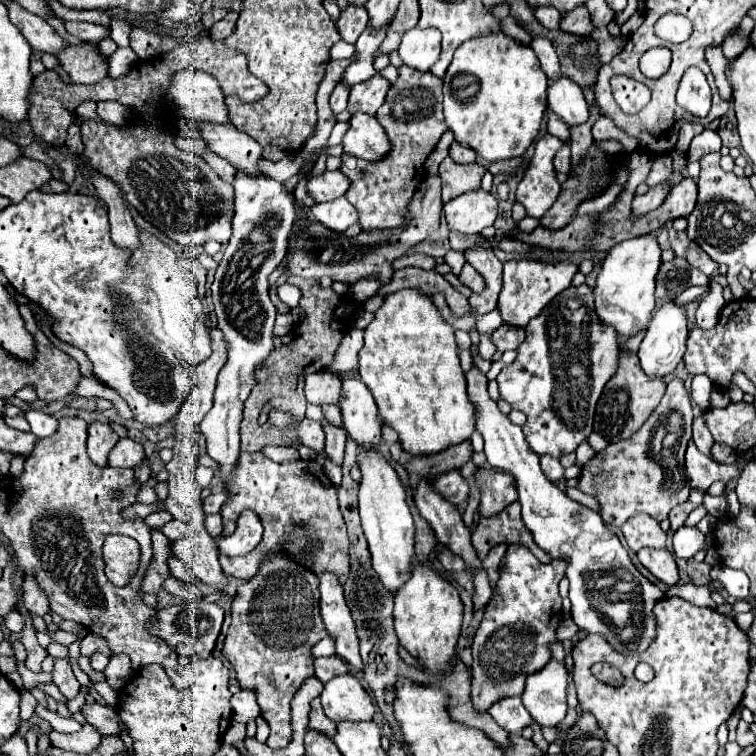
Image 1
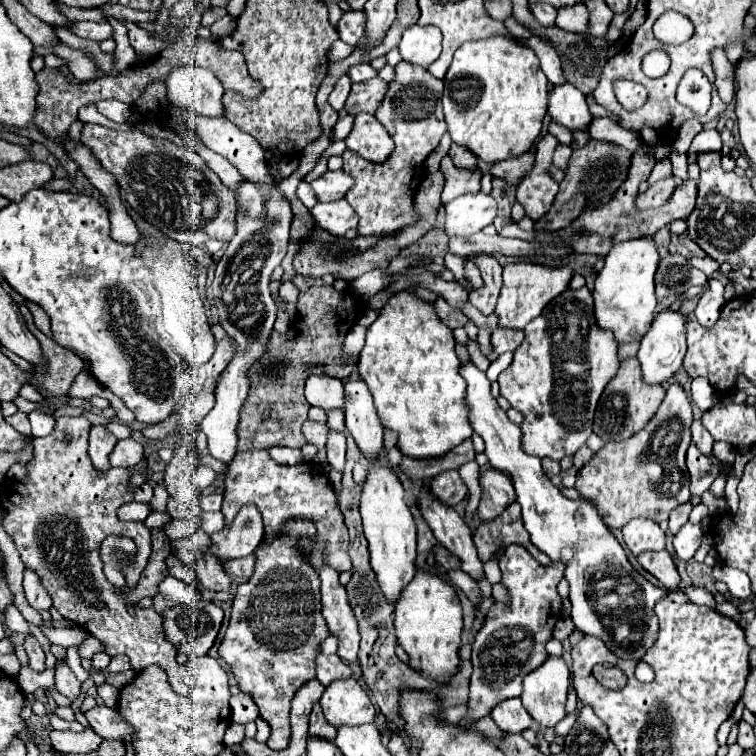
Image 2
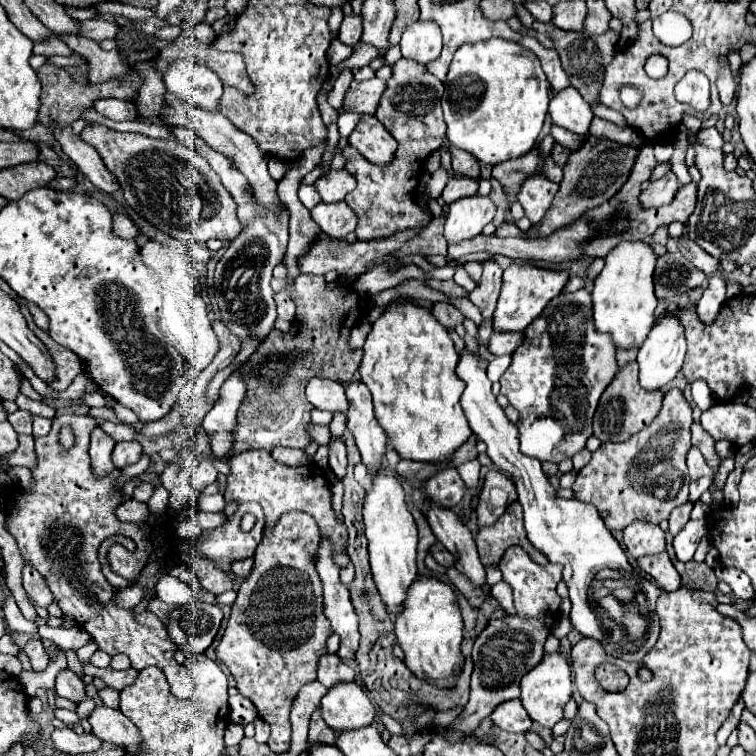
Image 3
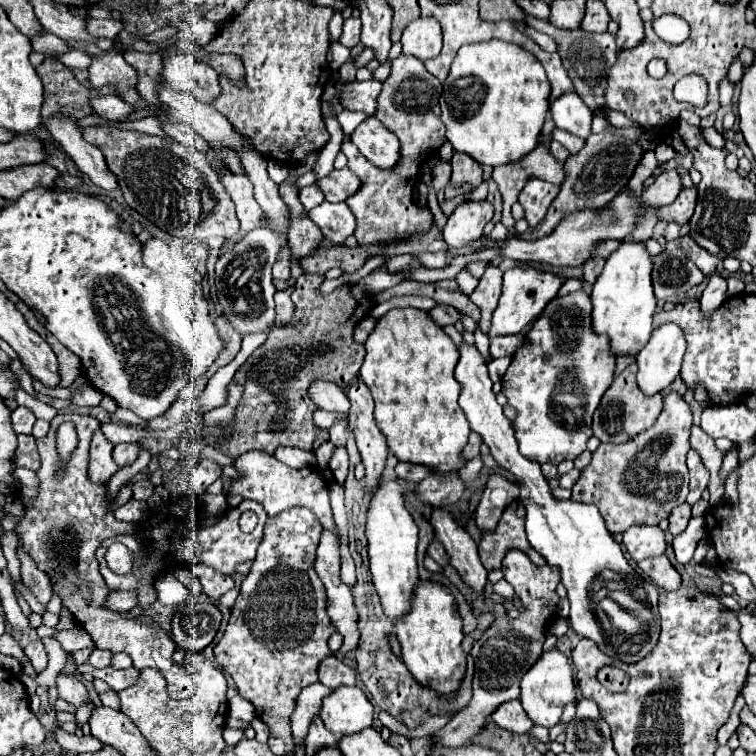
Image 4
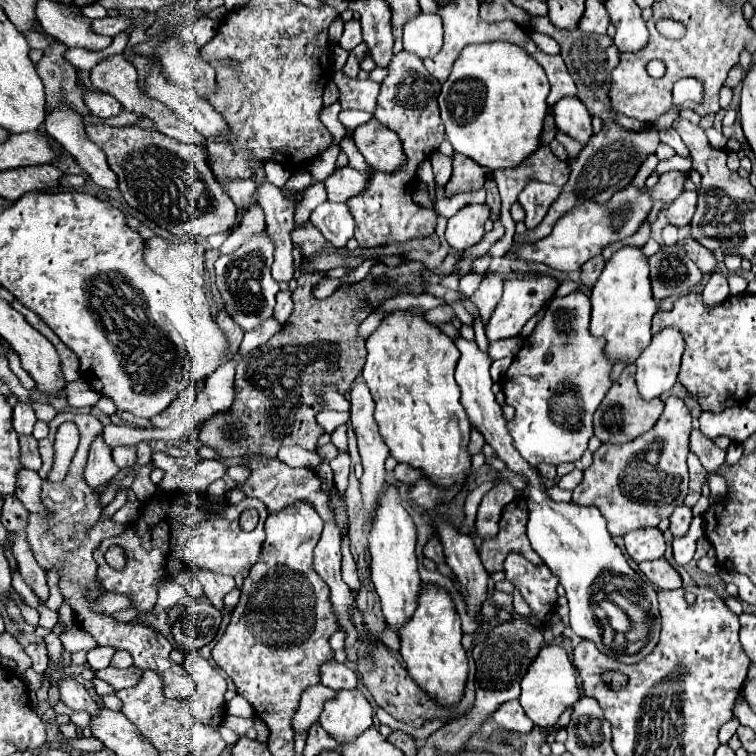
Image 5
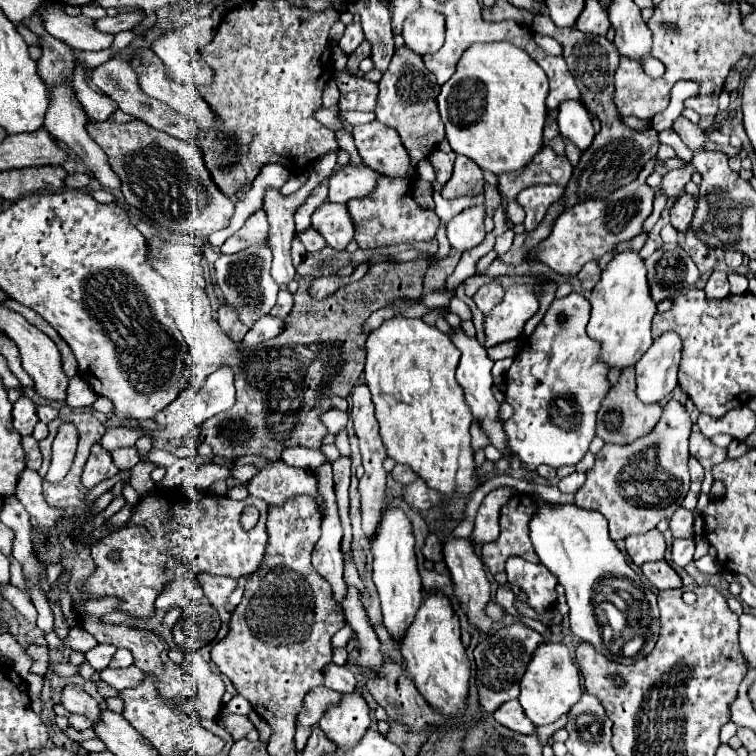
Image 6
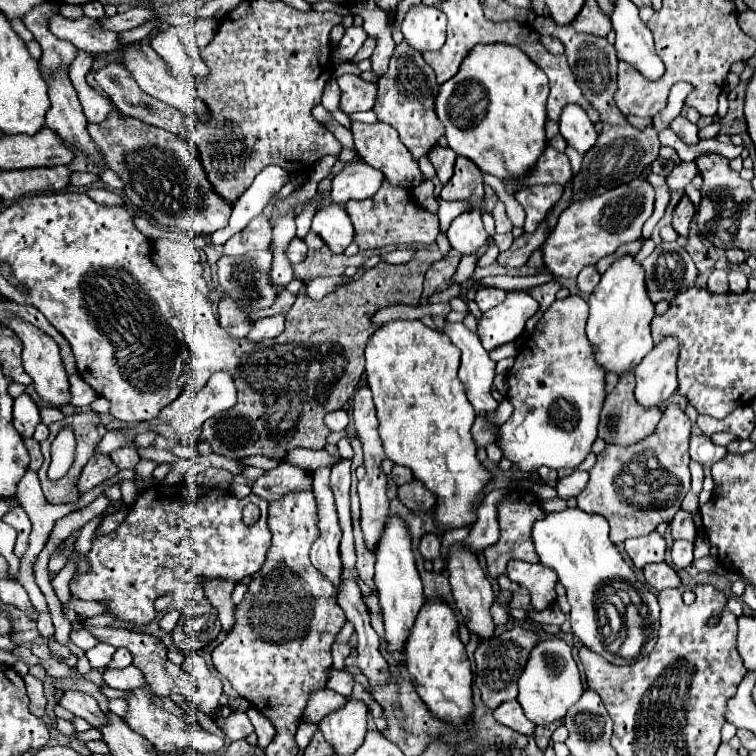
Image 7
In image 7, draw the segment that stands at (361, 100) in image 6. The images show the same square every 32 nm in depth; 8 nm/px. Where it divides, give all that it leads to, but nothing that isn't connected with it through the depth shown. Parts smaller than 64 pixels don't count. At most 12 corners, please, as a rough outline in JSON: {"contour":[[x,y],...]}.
{"contour":[[342,74],[340,110],[372,110],[378,86]]}

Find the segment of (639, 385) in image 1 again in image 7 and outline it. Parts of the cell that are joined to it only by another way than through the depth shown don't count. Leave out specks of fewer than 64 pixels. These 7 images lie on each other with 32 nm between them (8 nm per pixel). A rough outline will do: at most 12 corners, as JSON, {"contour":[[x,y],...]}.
{"contour":[[634,372],[606,396],[598,436],[630,446],[650,436],[662,410],[644,410]]}

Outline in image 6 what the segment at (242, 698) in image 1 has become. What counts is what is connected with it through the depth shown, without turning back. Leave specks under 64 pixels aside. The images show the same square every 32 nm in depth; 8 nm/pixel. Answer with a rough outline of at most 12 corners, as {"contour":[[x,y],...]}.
{"contour":[[236,694],[226,710],[230,714],[248,716],[252,706],[246,698]]}

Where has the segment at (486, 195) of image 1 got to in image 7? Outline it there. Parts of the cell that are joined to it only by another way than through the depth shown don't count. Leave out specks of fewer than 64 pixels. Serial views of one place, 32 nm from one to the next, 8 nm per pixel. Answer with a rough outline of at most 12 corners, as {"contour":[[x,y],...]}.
{"contour":[[482,208],[456,216],[446,234],[460,254],[472,254],[488,238]]}

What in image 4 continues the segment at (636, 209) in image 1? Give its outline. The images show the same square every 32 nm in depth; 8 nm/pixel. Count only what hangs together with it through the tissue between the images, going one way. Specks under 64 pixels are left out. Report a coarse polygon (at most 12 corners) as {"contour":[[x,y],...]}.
{"contour":[[668,170],[642,192],[648,206],[672,204],[680,190],[676,170]]}

